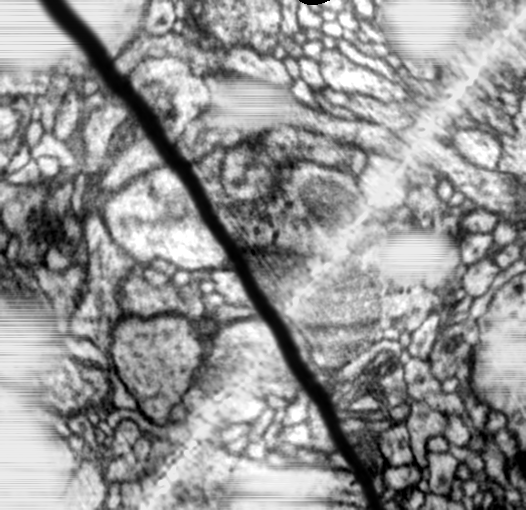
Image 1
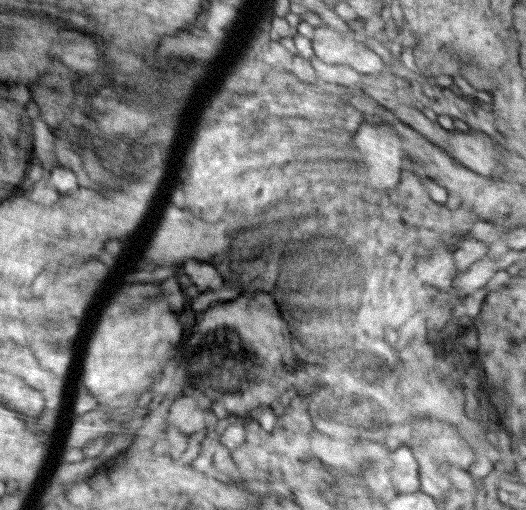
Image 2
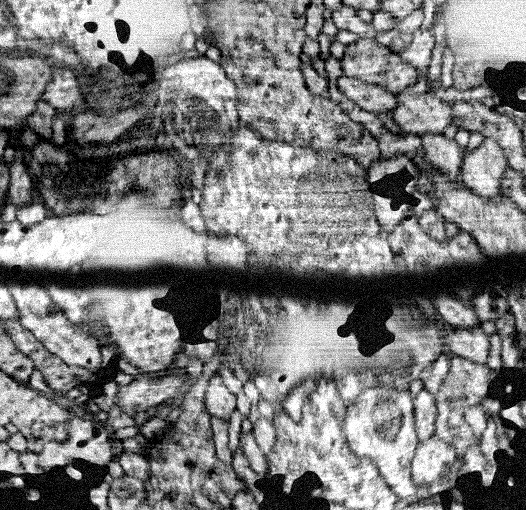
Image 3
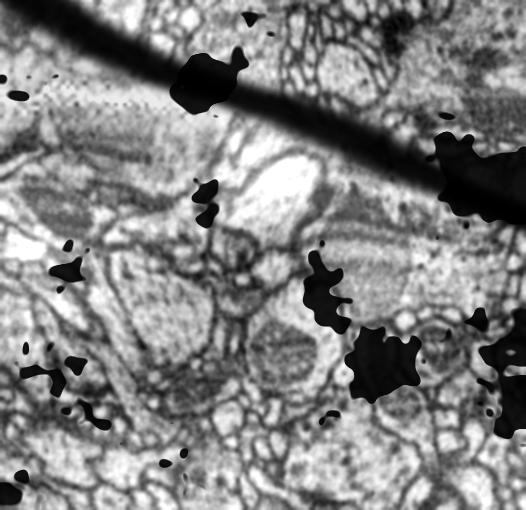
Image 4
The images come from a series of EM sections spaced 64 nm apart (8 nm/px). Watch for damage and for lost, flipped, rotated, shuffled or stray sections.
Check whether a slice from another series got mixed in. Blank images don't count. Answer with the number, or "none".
none

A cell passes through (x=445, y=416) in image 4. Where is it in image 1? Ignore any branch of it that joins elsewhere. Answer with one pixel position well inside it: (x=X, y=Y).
(x=396, y=449)

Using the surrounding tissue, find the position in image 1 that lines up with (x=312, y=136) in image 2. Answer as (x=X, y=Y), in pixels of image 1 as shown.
(x=315, y=177)

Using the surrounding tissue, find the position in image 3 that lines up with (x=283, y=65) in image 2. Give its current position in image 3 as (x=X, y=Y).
(x=309, y=89)

